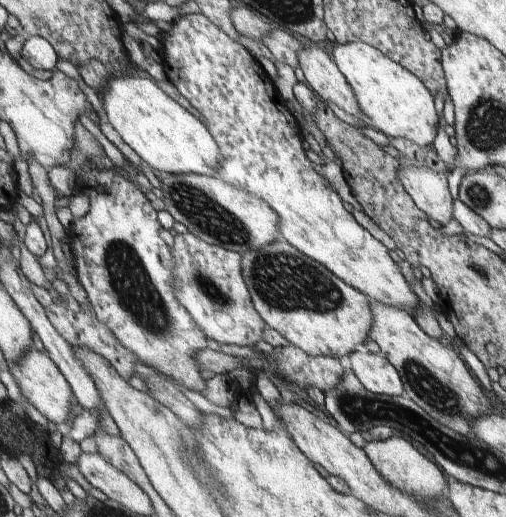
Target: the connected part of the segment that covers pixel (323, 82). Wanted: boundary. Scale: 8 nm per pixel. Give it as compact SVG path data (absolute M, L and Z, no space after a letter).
M305 42L305 49L299 54L299 67L302 68L305 82L326 104L334 103L351 116L359 117L371 126L371 120L359 106L353 87L341 69L316 43Z

